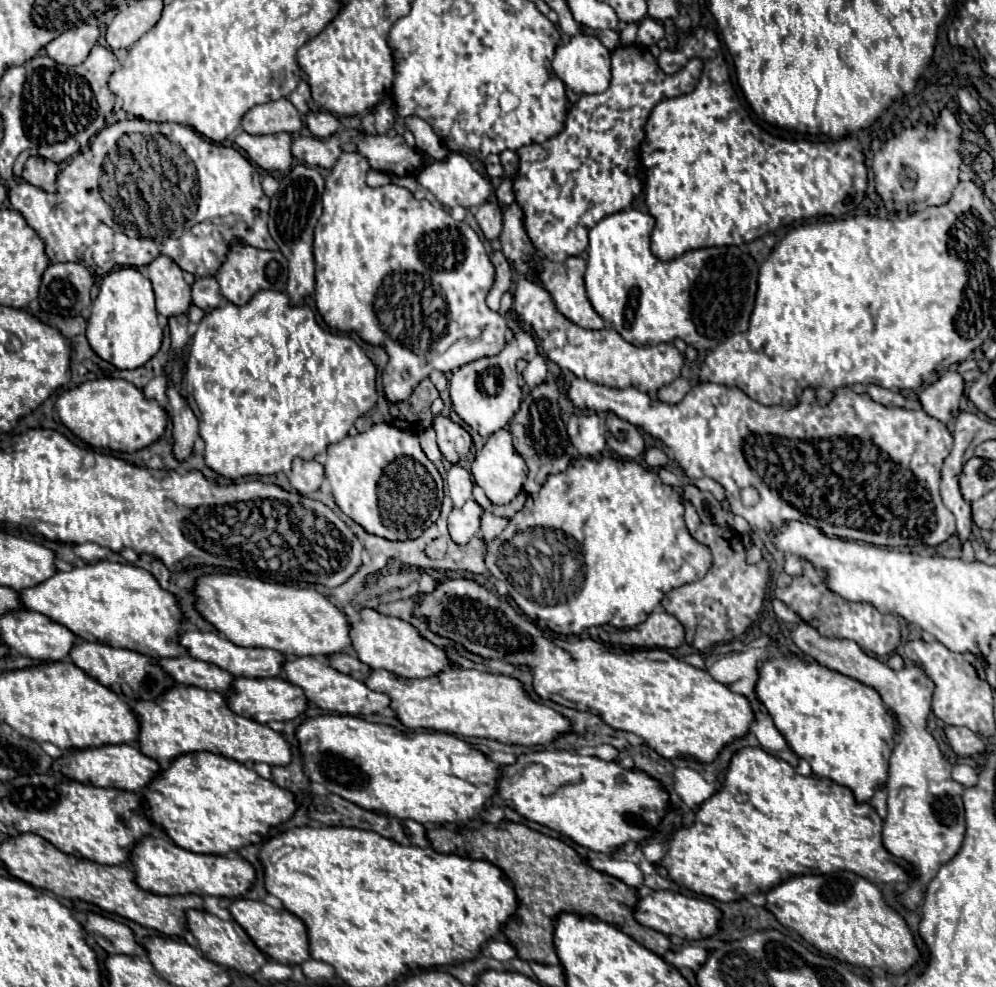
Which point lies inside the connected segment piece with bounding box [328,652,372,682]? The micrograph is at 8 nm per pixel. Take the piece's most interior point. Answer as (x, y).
(348, 663)

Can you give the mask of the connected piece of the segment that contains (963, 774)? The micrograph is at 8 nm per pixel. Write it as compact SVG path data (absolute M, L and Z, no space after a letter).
M956 764L956 766L952 768L952 778L954 778L956 782L960 782L962 786L970 788L970 786L974 786L974 784L976 784L978 774L976 774L976 770L974 770L972 766L966 766L966 764Z

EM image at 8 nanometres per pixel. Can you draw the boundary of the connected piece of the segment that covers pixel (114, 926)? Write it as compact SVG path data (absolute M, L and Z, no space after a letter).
M86 912L86 924L84 924L84 932L88 938L92 938L98 946L102 946L108 954L136 954L142 956L146 954L144 948L134 940L132 930L122 924L116 922L108 916L96 914L96 912Z

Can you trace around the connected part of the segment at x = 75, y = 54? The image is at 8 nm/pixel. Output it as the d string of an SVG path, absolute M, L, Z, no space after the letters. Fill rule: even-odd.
M82 24L78 28L62 32L58 38L46 44L46 54L58 64L82 64L100 36L98 26Z

